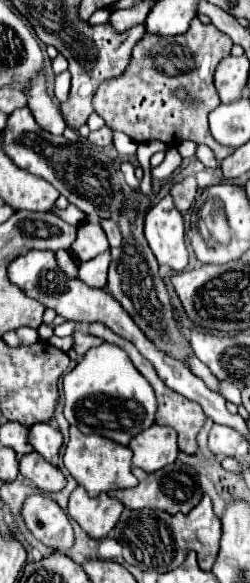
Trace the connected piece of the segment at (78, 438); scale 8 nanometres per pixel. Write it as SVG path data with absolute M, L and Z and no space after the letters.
M70 428L70 440L64 452L64 464L74 480L86 488L86 492L94 498L100 492L120 490L120 488L134 488L138 480L132 474L132 450L128 446L116 444L98 434L82 434L78 428Z

